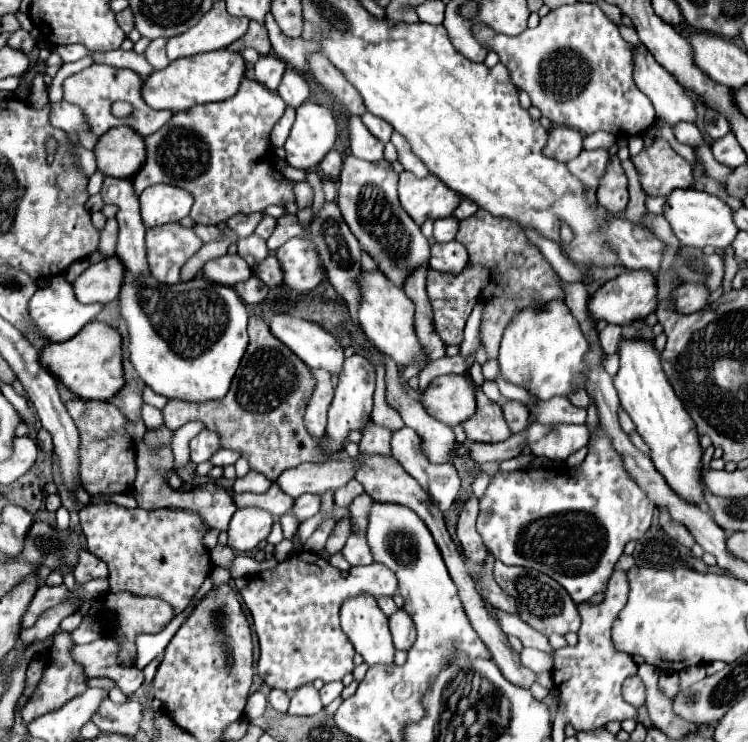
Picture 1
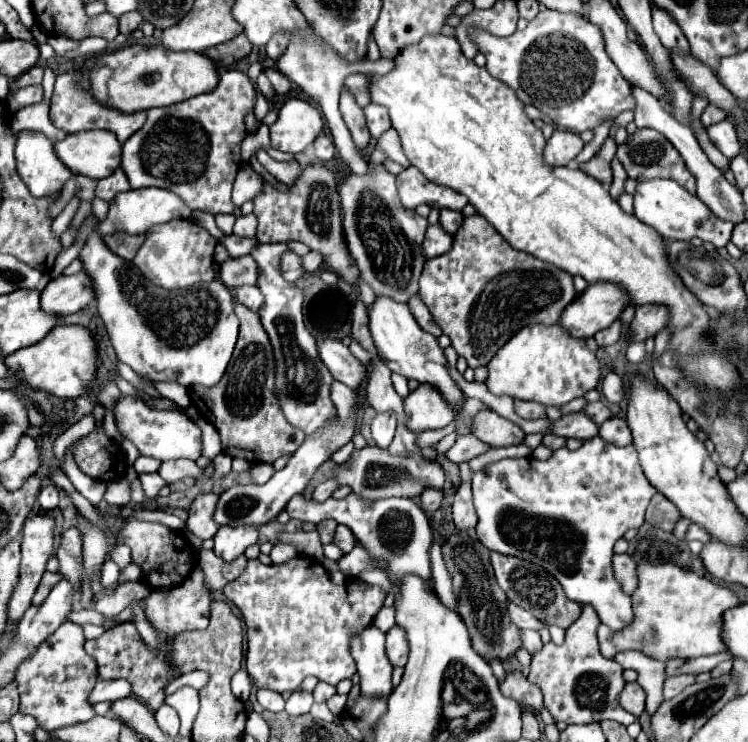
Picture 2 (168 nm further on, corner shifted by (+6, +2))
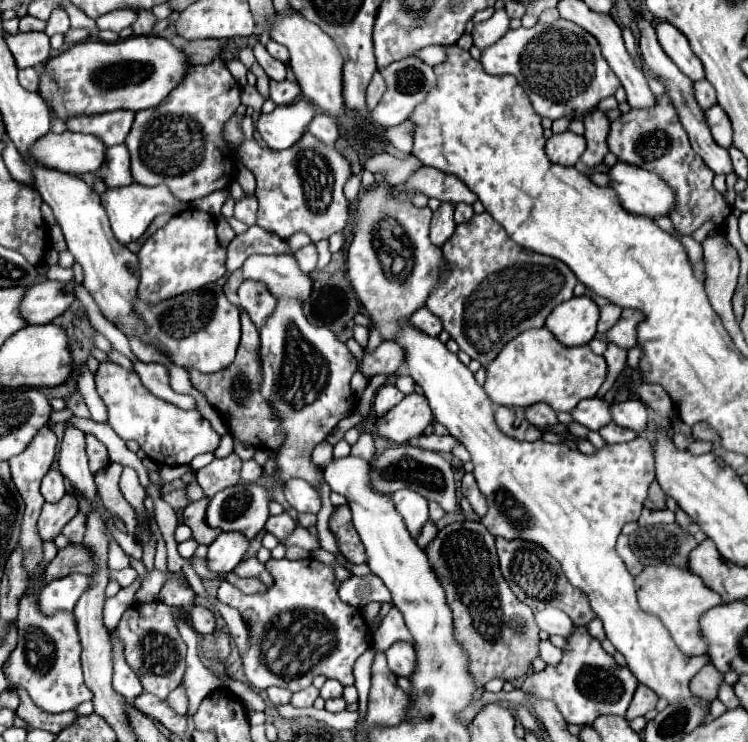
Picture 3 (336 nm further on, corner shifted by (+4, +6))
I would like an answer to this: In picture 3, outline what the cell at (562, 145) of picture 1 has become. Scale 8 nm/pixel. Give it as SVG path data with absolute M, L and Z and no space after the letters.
M571 131L551 135L545 143L545 153L547 153L549 161L557 163L557 165L565 165L565 167L577 165L583 151L585 151L585 137L575 135Z

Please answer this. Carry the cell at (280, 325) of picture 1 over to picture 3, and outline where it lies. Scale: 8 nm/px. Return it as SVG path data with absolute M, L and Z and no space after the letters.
M383 341L373 353L365 353L359 361L359 371L365 377L375 377L379 373L393 375L403 367L405 351L397 341Z

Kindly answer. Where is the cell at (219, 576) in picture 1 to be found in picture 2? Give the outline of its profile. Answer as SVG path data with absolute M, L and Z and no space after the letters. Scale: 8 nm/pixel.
M195 569L185 583L179 587L173 587L167 593L161 591L151 591L145 599L145 615L147 621L159 629L163 635L169 639L181 631L191 631L191 629L205 629L209 625L209 603L211 603L211 591L205 587L205 575L201 569Z

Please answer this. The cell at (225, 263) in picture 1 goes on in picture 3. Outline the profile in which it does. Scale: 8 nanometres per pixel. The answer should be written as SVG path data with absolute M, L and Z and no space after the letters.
M251 255L243 263L243 277L267 285L275 297L297 299L305 303L311 295L313 281L305 275L293 255Z

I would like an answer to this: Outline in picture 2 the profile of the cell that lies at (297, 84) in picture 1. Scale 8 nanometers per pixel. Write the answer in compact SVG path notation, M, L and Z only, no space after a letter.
M265 69L265 71L267 71L267 77L269 77L271 85L275 87L277 95L287 95L291 91L291 81L283 73L279 73L277 69Z

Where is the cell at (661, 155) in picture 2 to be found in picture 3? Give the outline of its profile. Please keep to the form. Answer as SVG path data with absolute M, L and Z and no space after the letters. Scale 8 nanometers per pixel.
M667 91L657 97L657 103L649 109L629 109L627 113L621 113L611 123L607 145L617 159L643 167L673 187L673 193L677 195L677 209L669 215L669 219L681 235L691 235L709 219L719 225L731 215L723 195L713 187L715 173L705 167L703 159L691 149L689 137Z

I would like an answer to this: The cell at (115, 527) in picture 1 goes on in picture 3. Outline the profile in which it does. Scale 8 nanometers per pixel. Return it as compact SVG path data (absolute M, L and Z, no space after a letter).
M123 467L123 475L121 475L121 493L125 495L125 499L129 501L131 507L135 507L137 515L143 517L146 510L144 500L147 497L146 490L141 487L137 471L133 467Z

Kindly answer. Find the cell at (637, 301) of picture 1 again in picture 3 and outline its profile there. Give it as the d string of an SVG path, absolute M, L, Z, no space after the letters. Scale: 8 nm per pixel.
M573 297L561 307L553 309L553 315L545 321L545 327L553 331L553 337L567 347L587 345L595 337L595 325L599 321L599 307L591 297Z

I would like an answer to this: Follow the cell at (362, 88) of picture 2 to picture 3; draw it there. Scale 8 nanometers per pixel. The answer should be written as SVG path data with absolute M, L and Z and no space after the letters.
M377 71L367 87L367 111L373 111L373 107L377 107L377 103L381 101L385 93L385 79L381 77L381 73Z

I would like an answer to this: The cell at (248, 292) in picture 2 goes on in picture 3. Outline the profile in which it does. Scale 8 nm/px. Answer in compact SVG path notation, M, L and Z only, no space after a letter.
M251 279L241 283L237 295L241 309L251 317L257 329L265 325L265 319L269 319L269 315L277 307L277 297L273 297L263 283L255 283Z

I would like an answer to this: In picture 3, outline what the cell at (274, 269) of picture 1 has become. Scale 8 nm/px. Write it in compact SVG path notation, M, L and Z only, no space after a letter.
M309 243L307 247L299 249L299 251L295 253L295 259L297 259L301 271L311 273L311 271L315 269L315 265L317 265L317 247L315 247L315 243Z

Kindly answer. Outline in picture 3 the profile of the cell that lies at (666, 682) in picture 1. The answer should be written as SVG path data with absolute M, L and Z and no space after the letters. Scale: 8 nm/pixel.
M707 663L691 681L691 691L703 697L705 701L715 701L719 693L719 685L723 683L723 673L719 673L711 663Z

